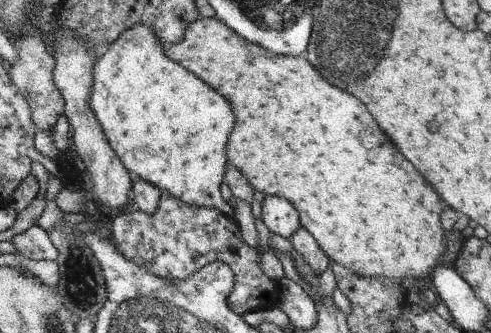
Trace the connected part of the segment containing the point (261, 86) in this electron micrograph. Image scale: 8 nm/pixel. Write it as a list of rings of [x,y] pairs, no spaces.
[[[217,17],[212,19],[199,18],[198,21],[188,26],[184,39],[178,45],[167,46],[164,50],[172,61],[179,63],[185,69],[189,69],[199,79],[203,79],[205,83],[213,85],[215,91],[221,91],[221,95],[225,95],[233,103],[233,109],[235,109],[235,115],[237,115],[237,127],[233,129],[233,135],[229,135],[229,141],[227,141],[227,147],[225,147],[227,163],[230,166],[237,167],[245,175],[245,179],[251,183],[254,192],[259,191],[266,196],[283,197],[283,199],[291,201],[291,205],[299,213],[300,227],[303,227],[305,231],[309,231],[309,234],[313,235],[313,239],[317,241],[317,245],[329,257],[331,263],[343,265],[357,276],[413,280],[431,276],[433,269],[443,263],[442,258],[447,244],[445,241],[445,231],[441,227],[441,213],[443,213],[445,203],[433,191],[433,187],[421,177],[421,173],[417,173],[415,167],[401,155],[401,151],[397,151],[397,159],[395,159],[393,143],[381,131],[377,121],[369,115],[367,107],[357,97],[353,97],[347,91],[341,91],[339,87],[335,87],[335,85],[327,83],[325,79],[321,79],[319,71],[311,66],[305,55],[276,55],[259,45],[246,42],[243,37],[232,31],[224,22],[218,20]]]

